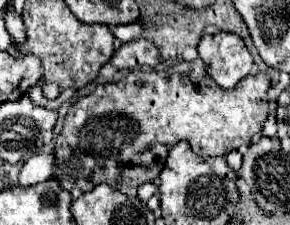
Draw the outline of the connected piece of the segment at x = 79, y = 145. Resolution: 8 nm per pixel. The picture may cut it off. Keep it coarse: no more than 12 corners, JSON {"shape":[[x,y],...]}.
{"shape":[[129,72],[67,112],[63,190],[153,182],[173,144],[225,156],[261,132],[265,74]]}

